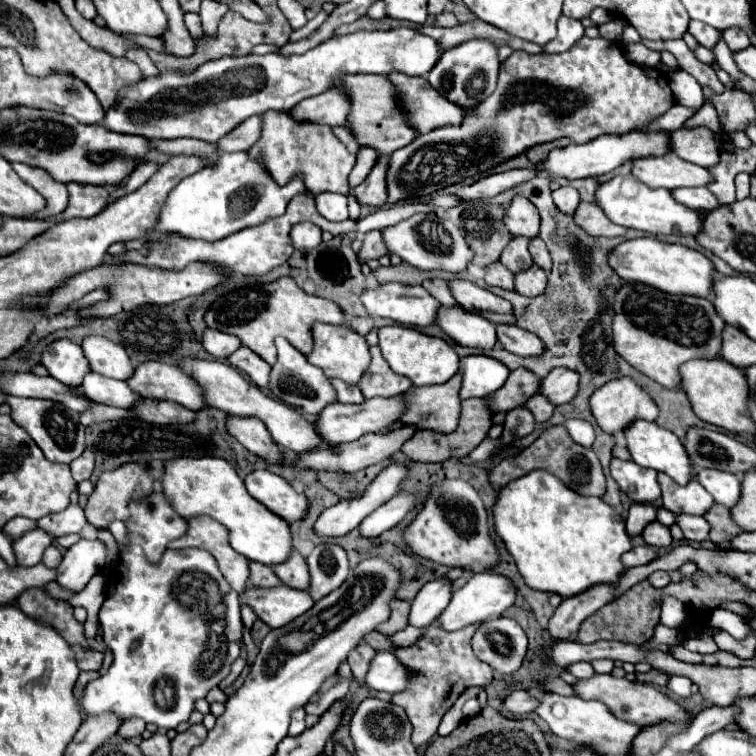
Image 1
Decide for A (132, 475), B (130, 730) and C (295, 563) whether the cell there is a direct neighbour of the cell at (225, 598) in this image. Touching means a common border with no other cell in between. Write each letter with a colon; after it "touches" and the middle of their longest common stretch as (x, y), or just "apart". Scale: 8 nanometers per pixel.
A: touches (115, 520)
B: touches (136, 717)
C: apart

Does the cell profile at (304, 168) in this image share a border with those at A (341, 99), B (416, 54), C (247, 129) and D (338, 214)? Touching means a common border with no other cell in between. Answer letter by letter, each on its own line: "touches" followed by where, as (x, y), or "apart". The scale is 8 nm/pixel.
A: touches (309, 121)
B: touches (274, 110)
C: touches (259, 134)
D: touches (330, 192)

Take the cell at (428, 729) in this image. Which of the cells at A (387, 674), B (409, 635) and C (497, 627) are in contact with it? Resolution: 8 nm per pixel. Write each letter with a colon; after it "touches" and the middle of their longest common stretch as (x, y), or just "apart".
A: touches (407, 671)
B: touches (413, 642)
C: touches (476, 655)

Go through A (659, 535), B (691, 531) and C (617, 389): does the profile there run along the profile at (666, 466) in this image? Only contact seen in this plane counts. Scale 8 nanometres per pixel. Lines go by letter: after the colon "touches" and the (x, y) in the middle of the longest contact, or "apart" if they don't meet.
A: apart
B: apart
C: touches (637, 419)

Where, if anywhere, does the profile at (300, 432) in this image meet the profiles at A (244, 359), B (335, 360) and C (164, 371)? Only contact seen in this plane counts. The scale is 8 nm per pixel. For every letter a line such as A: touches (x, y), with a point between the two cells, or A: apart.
A: touches (244, 375)
B: apart
C: touches (197, 383)

